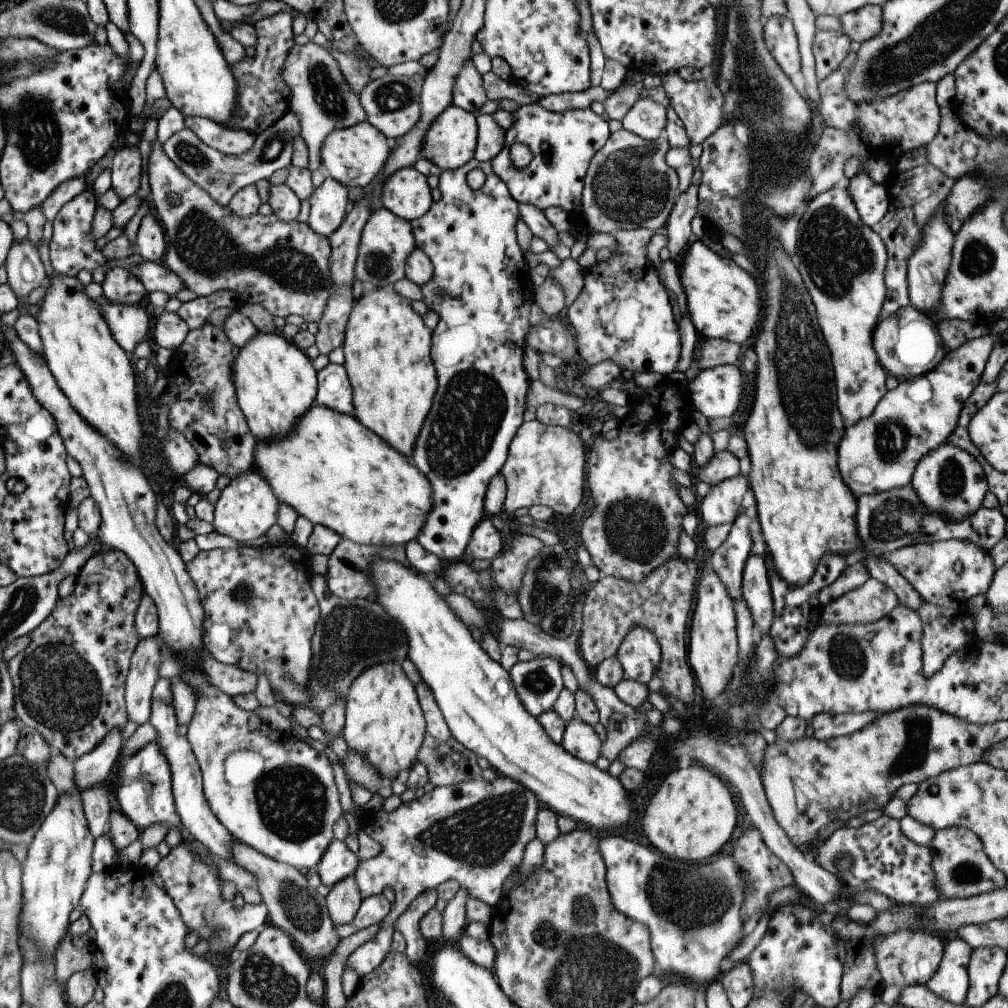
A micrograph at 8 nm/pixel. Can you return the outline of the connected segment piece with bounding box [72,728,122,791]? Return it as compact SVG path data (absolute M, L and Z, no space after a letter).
M113 728L109 734L105 734L99 746L95 746L89 754L73 760L73 782L76 789L83 791L103 784L121 748L121 734L117 728Z

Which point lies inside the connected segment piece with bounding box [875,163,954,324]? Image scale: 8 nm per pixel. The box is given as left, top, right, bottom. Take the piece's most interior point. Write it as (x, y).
(914, 194)

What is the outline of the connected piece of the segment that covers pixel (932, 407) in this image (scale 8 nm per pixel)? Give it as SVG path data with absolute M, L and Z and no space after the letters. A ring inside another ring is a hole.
M989 334L967 340L956 350L945 352L937 367L914 378L901 378L893 390L886 390L867 418L859 418L845 428L837 446L837 468L845 487L857 499L863 494L878 494L910 485L913 470L929 450L947 441L955 429L956 416L973 388L980 382L987 358L1002 335ZM865 464L873 472L869 486L855 484L849 472Z

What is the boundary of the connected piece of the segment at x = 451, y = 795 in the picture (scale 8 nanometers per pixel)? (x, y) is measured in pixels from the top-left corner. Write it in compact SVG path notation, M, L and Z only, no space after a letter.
M498 775L493 780L480 778L467 778L463 782L457 782L453 786L434 787L431 792L423 794L421 798L401 802L393 812L379 810L366 814L362 820L362 830L371 840L379 843L381 850L371 858L358 860L352 876L363 900L369 896L380 894L383 888L391 888L395 895L390 905L389 913L379 922L377 934L361 944L347 958L346 966L349 966L359 977L365 976L378 968L390 952L390 938L393 932L393 922L401 916L414 902L419 894L425 890L436 888L445 880L455 880L459 887L467 890L470 898L477 898L485 902L487 907L496 906L503 895L501 886L505 878L519 867L527 842L535 837L535 818L541 808L535 794L526 790L519 782L504 775Z

